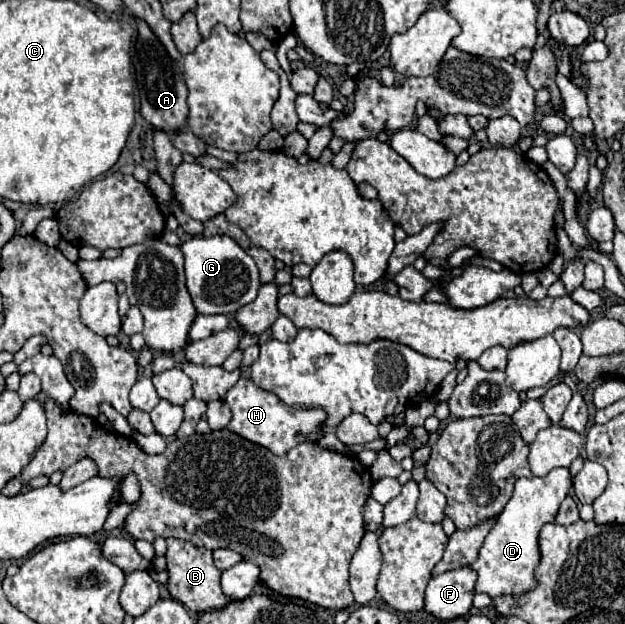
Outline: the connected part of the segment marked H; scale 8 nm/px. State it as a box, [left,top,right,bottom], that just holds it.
[225,378,325,456]

